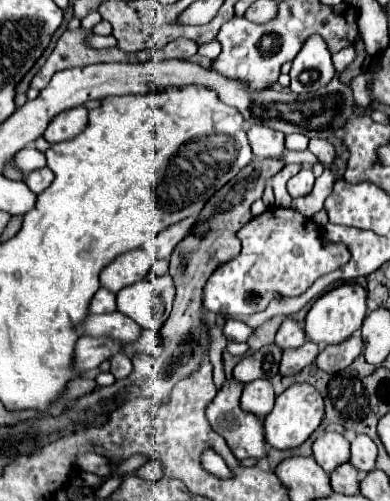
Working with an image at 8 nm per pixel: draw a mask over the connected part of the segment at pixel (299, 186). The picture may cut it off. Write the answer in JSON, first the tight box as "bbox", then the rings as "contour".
{"bbox":[288,169,314,197],"contour":[[[302,169],[300,173],[296,173],[290,181],[288,181],[288,193],[292,197],[304,197],[312,191],[314,187],[314,175],[310,169]]]}

